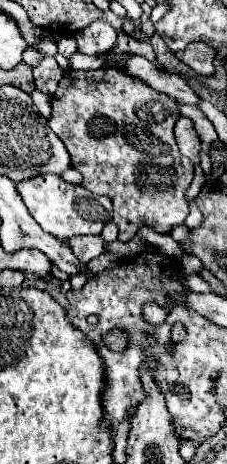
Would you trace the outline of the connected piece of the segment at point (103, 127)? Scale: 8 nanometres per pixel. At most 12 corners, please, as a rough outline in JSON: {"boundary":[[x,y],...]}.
{"boundary":[[116,69],[62,73],[50,129],[118,241],[182,225],[178,103]]}

